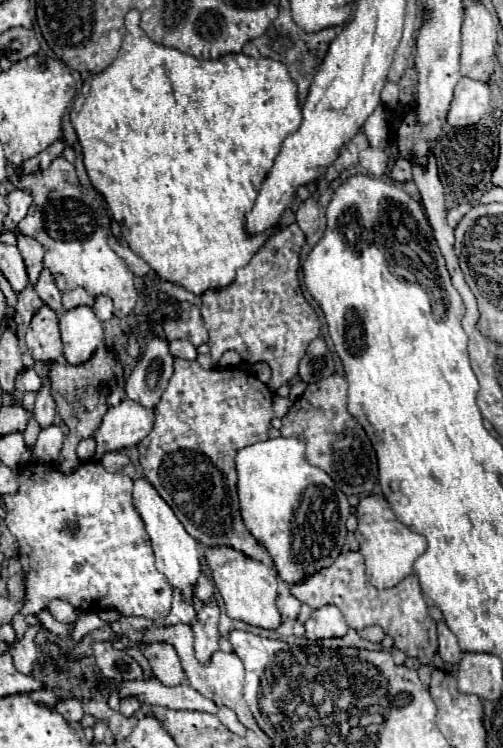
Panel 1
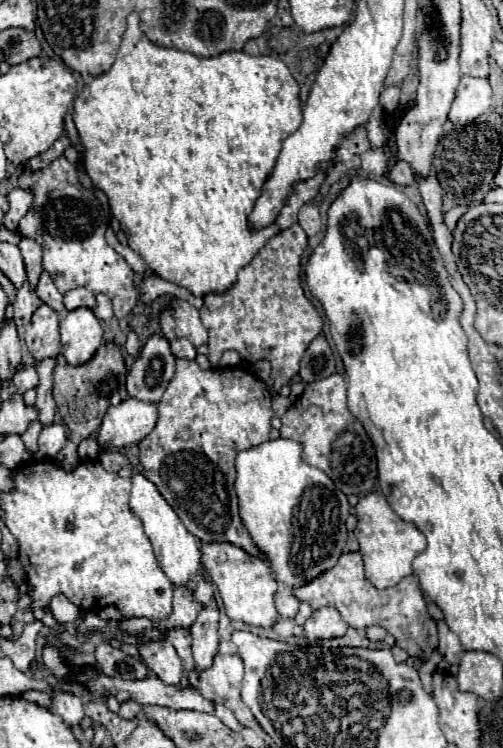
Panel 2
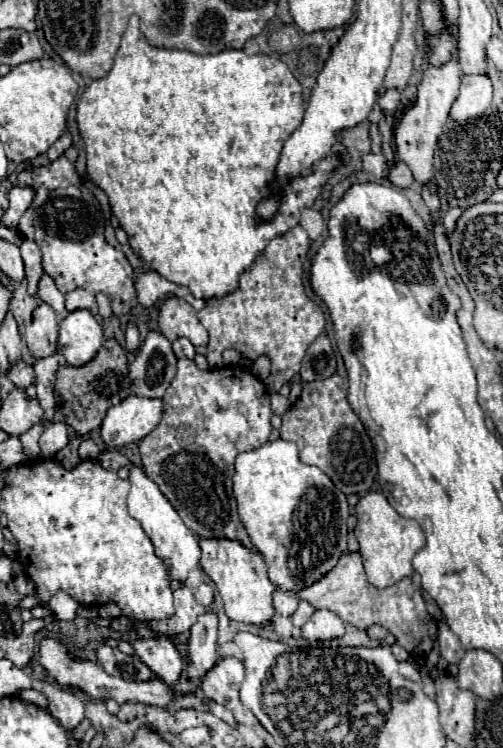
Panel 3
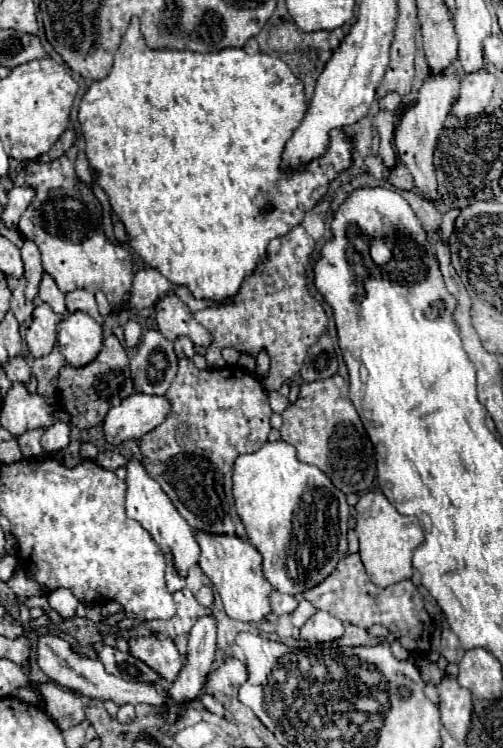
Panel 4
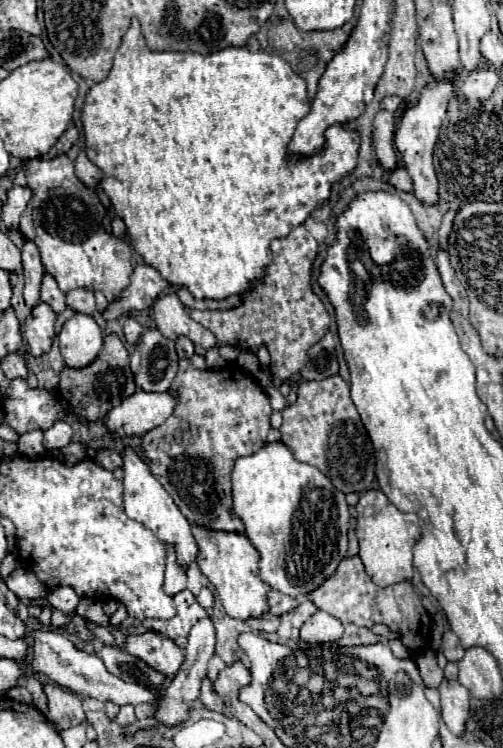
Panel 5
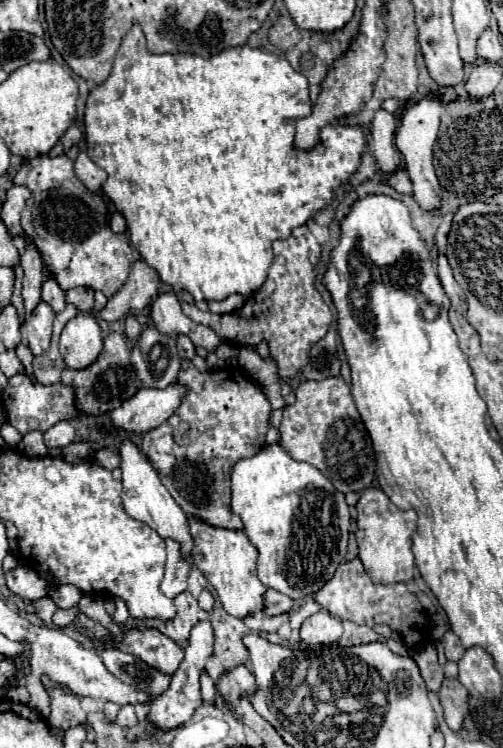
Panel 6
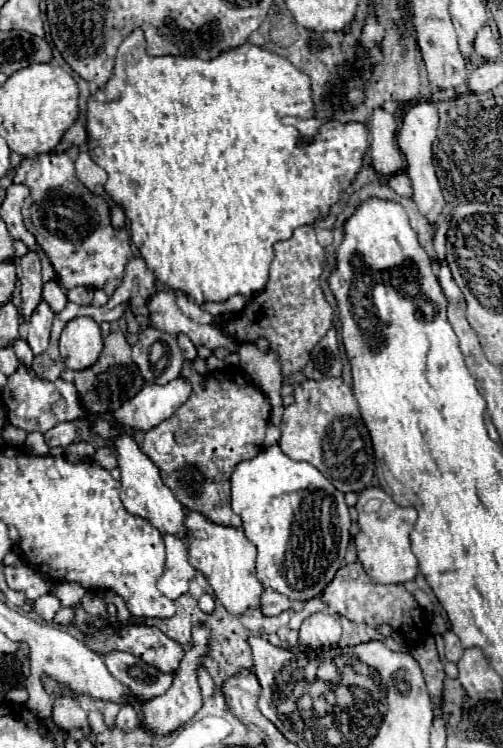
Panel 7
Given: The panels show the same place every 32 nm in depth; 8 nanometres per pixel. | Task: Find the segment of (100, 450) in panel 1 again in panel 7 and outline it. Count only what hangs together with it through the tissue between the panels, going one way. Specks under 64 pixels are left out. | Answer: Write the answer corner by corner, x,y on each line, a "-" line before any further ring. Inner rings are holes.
182,376
160,386
160,384
146,384
132,400
124,402
116,412
114,418
118,424
132,428
132,430
150,430
170,418
180,404
188,400
192,394
192,384

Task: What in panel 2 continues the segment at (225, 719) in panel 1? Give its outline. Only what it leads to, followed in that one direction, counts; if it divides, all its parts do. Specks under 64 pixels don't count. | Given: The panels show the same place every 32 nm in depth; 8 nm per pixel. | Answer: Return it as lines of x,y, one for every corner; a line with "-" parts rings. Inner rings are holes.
214,704
214,714
216,714
228,728
232,728
234,732
240,732
240,730
242,730
242,724
234,718
234,714
232,714
228,708
224,708
224,706
220,706
220,704

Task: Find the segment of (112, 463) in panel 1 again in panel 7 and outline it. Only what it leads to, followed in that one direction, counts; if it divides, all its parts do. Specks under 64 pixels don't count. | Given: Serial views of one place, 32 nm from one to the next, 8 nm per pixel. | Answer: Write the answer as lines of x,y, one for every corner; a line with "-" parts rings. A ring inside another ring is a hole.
108,446
98,448
98,450
96,450
96,454
94,454
94,460
96,460
100,466
104,466
106,470
112,470
112,468
116,468
116,466
118,466
116,454
114,454

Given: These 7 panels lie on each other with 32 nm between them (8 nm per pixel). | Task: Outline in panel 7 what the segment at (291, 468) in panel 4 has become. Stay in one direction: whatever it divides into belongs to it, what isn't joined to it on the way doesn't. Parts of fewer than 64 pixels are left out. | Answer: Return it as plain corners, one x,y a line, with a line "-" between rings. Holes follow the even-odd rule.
274,444
264,448
256,458
240,462
232,474
232,510
242,518
246,538
256,546
256,576
264,588
284,594
292,602
306,602
318,598
332,582
334,574
344,566
344,554
350,540
350,514
344,494
336,490
312,464
290,460

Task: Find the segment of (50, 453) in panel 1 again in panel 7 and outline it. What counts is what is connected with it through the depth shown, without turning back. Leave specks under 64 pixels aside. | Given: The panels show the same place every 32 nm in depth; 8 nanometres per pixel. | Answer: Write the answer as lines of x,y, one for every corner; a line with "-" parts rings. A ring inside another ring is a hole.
62,422
62,424
56,424
54,428
50,428
50,430
44,434
44,438
46,438
46,444
48,444
50,448
56,448
56,446
66,448
68,444
74,442
74,438
76,438
76,428
74,428
72,422

